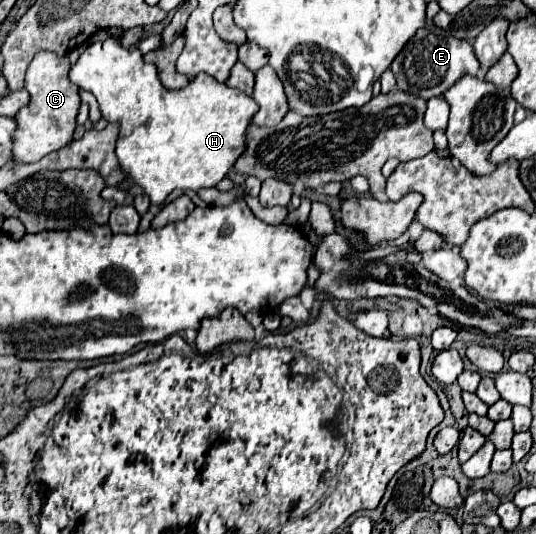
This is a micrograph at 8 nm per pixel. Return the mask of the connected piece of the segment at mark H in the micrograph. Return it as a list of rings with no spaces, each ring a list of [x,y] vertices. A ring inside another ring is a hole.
[[[114,39],[88,45],[86,51],[78,57],[76,65],[70,69],[70,81],[96,97],[100,113],[108,123],[118,121],[120,133],[116,143],[116,157],[122,167],[122,173],[130,183],[142,187],[142,191],[156,205],[162,205],[168,193],[172,193],[174,189],[198,191],[204,187],[218,185],[226,177],[230,167],[236,163],[238,155],[242,155],[246,145],[246,125],[258,109],[252,97],[224,83],[218,83],[208,73],[196,75],[182,89],[166,89],[158,77],[156,65],[144,63],[142,53],[136,47],[126,49]]]

